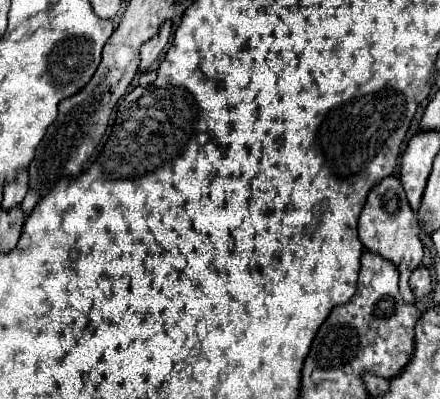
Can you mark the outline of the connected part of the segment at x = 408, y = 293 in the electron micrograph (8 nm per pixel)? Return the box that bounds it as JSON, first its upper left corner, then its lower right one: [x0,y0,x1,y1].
[359,175,423,303]

